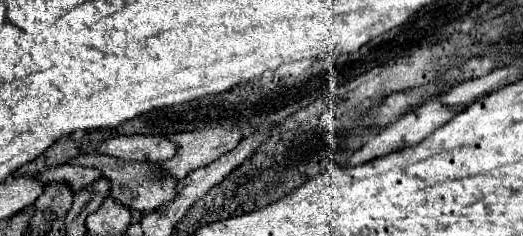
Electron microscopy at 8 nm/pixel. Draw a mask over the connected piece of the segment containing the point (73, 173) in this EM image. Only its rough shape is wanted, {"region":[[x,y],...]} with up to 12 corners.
{"region":[[61,164],[39,174],[49,182],[67,182],[73,190],[101,178],[97,168]]}

